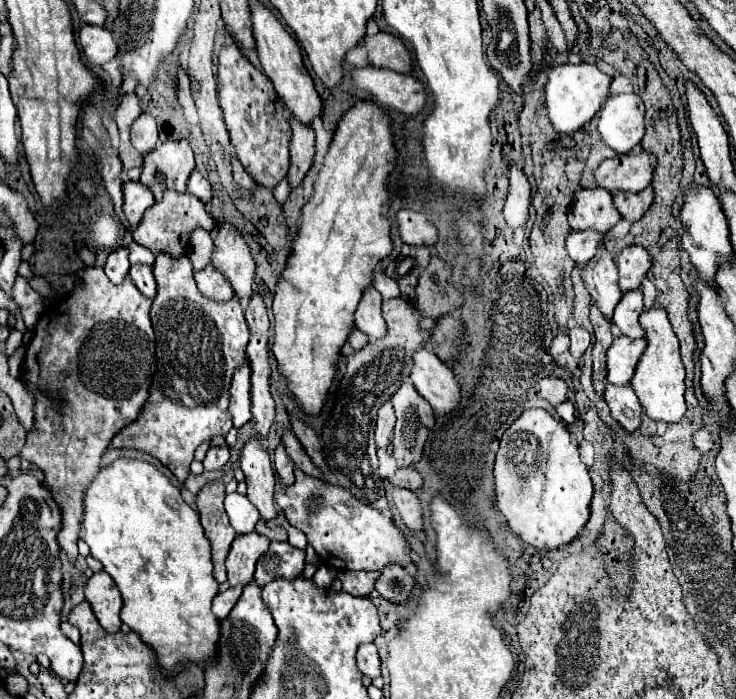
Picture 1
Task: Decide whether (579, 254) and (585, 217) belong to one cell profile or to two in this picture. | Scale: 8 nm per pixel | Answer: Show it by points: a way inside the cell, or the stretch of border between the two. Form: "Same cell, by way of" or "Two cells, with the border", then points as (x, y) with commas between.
Two cells, with the border (572, 230), (586, 231), (592, 229), (604, 235)

